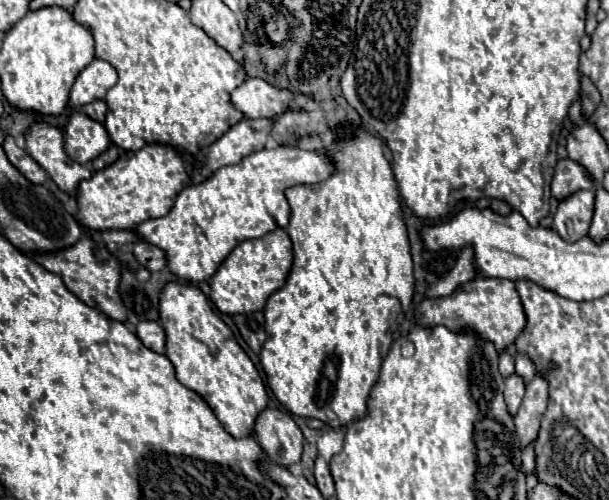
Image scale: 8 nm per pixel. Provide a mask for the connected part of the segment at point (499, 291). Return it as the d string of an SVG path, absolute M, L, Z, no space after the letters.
M472 279L456 289L452 297L436 297L436 299L424 299L416 309L416 321L426 327L434 325L446 325L452 331L458 331L460 327L468 327L482 335L484 339L494 341L496 349L502 351L510 343L518 339L518 335L524 331L526 315L524 307L520 303L520 295L516 291L516 285L508 279Z

